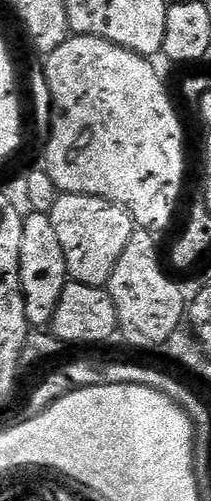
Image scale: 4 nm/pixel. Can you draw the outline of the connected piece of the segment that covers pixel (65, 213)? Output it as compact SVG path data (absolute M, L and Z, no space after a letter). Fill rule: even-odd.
M58 193L48 215L63 248L63 260L67 260L70 279L88 286L108 287L111 272L115 272L115 264L119 264L119 256L123 256L123 248L127 248L127 240L133 235L133 217L106 198L63 193Z

